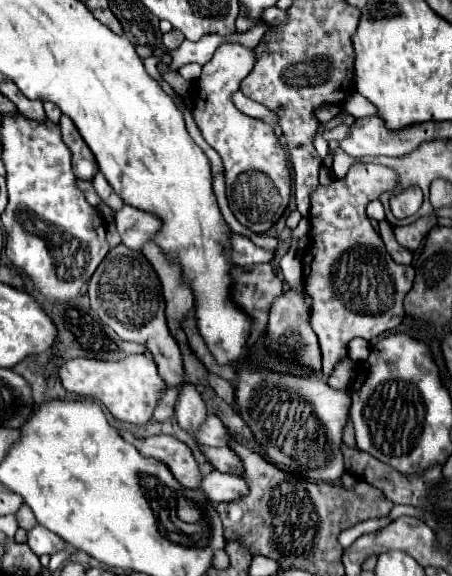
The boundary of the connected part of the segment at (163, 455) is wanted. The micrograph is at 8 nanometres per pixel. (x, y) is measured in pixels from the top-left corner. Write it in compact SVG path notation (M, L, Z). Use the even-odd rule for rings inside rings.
M121 430L121 438L129 444L133 444L143 456L155 458L163 462L175 480L185 488L197 488L199 486L199 466L191 454L191 450L171 436L149 436L149 438L135 438L131 432Z

